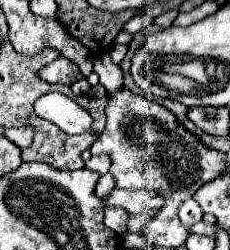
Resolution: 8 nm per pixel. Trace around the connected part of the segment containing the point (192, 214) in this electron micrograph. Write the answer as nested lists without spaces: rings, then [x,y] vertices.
[[[194,198],[184,200],[182,206],[178,208],[178,218],[180,218],[180,222],[182,222],[186,228],[190,228],[192,224],[200,222],[202,216],[204,216],[204,212],[202,212],[202,208],[198,206],[198,202],[196,202]]]

